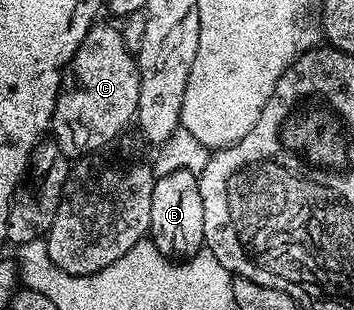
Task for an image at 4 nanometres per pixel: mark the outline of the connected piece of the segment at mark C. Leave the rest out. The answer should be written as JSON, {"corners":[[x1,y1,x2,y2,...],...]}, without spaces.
{"corners":[[94,22,87,38,77,48,67,69,57,109,51,121,55,139,66,156,93,154,109,144,128,124,134,123,139,102,141,72,137,69,134,53,123,42,116,23]]}

